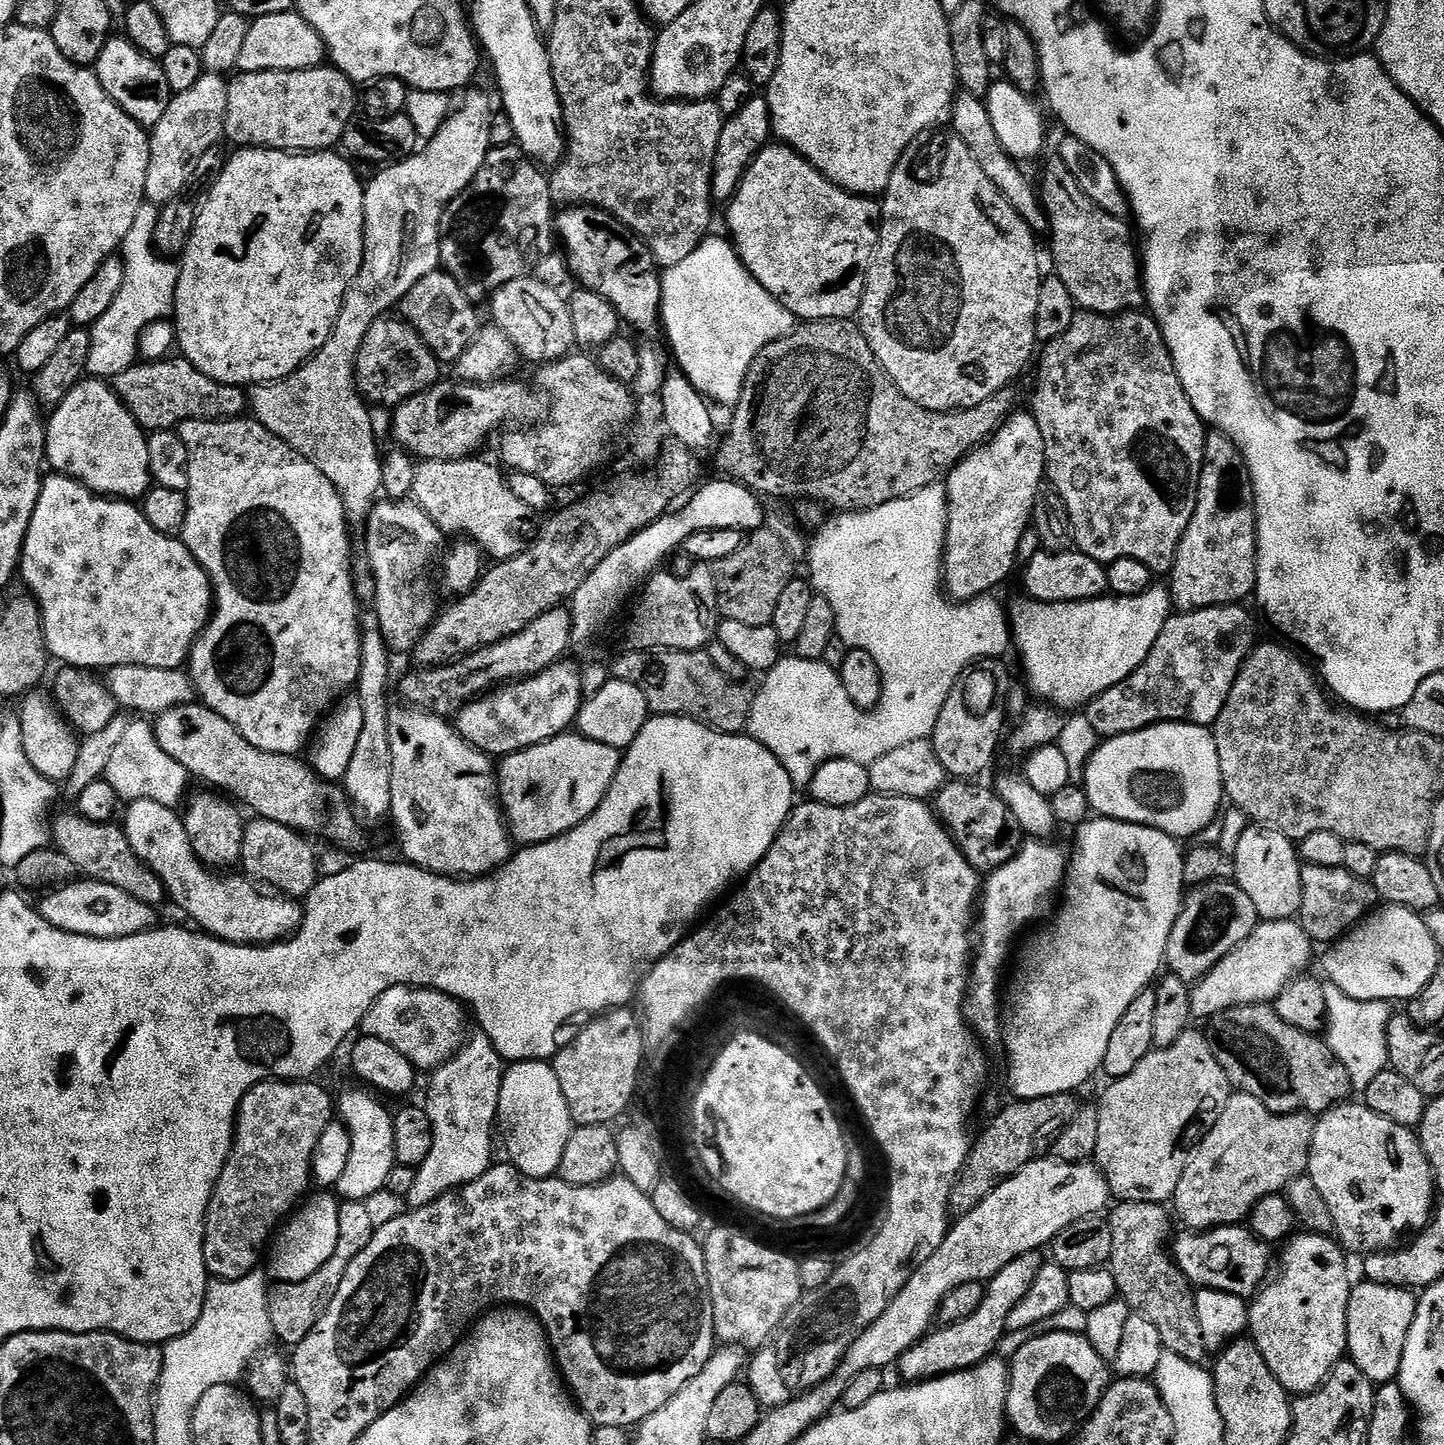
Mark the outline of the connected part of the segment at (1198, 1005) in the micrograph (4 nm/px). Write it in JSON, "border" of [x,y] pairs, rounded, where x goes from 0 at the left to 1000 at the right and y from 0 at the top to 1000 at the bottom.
{"border":[[[897,636],[877,637],[870,639],[870,642],[860,653],[855,655],[841,671],[825,682],[824,696],[825,702],[830,707],[852,699],[855,695],[881,695],[891,685],[895,679],[900,678],[907,672],[910,652],[903,646]]]}

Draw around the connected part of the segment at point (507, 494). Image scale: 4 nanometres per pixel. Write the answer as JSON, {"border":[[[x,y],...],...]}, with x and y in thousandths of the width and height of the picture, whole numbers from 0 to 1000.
{"border":[[[332,317],[290,319],[287,322],[288,327],[285,329],[284,343],[288,347],[288,349],[305,365],[305,368],[311,372],[323,372],[332,380],[336,385],[341,385],[340,386],[341,388],[352,388],[361,383],[370,374],[373,367],[373,357],[367,353],[367,350],[364,350],[364,347],[361,347],[354,341],[350,334],[350,327],[343,320],[337,321],[335,318],[330,318]]]}

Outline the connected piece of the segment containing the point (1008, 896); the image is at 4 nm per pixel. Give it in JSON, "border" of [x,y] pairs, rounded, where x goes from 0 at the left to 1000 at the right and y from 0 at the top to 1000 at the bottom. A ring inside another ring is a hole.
{"border":[[[707,583],[706,590],[693,601],[684,604],[680,612],[680,619],[677,623],[677,639],[675,642],[677,653],[675,654],[675,664],[672,668],[672,683],[668,702],[671,709],[684,720],[689,717],[690,719],[694,711],[694,679],[699,669],[698,661],[701,659],[701,653],[706,649],[706,644],[711,639],[715,639],[720,635],[720,630],[726,626],[726,622],[731,617],[732,619],[740,600],[740,590],[738,588],[736,590],[733,585],[729,583]]]}

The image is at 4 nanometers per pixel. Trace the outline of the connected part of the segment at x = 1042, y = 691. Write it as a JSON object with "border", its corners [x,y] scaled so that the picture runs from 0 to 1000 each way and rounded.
{"border":[[[803,406],[796,407],[789,412],[765,411],[759,415],[740,418],[722,418],[718,415],[706,414],[701,424],[699,421],[699,434],[703,451],[706,451],[709,456],[711,478],[735,491],[750,491],[758,483],[769,478],[769,475],[774,475],[774,472],[783,469],[783,466],[785,466],[785,464],[794,458],[794,453],[796,453],[799,444],[802,444],[802,439],[805,439],[805,433],[807,433],[812,424],[811,409]]]}

